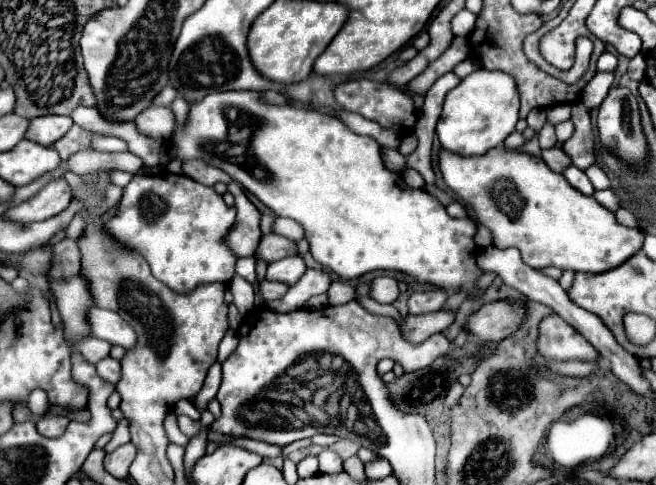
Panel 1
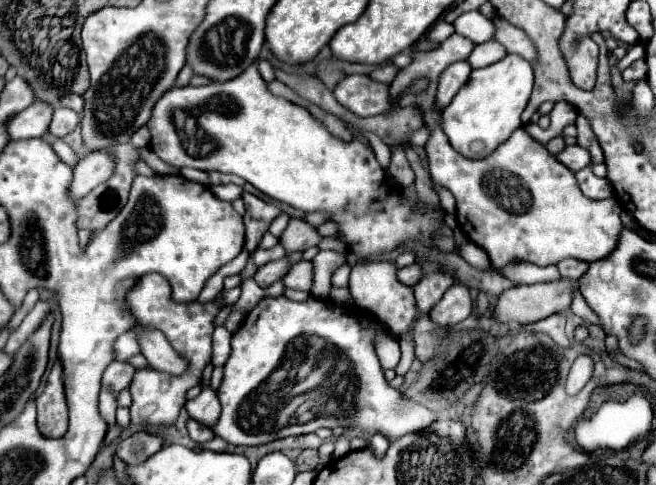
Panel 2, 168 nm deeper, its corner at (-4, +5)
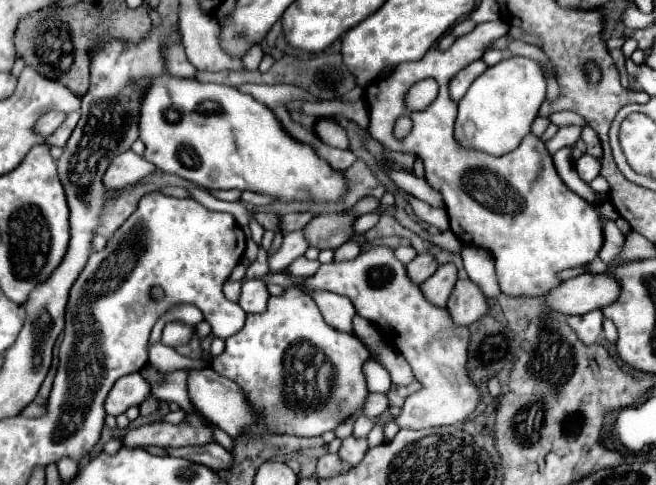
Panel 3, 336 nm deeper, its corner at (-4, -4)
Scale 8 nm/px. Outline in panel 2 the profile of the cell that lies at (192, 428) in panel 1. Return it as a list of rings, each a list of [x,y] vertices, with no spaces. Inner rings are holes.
[[[193,418],[189,420],[187,430],[189,430],[189,436],[191,436],[195,442],[199,442],[199,444],[209,442],[209,440],[213,440],[213,438],[215,438],[215,434],[211,432],[211,428],[207,428],[207,426],[199,424],[199,422],[197,422],[197,420],[193,420]]]

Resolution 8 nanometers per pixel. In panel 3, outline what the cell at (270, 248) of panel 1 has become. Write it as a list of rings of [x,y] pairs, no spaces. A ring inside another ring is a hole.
[[[329,213],[319,215],[309,221],[307,227],[303,227],[305,239],[309,241],[309,247],[317,249],[337,249],[345,241],[353,237],[353,217],[345,213]]]

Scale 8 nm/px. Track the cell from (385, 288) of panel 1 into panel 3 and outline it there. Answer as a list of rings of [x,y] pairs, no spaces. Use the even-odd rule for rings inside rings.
[[[429,253],[417,255],[409,265],[407,265],[407,275],[415,285],[421,285],[427,277],[431,277],[437,271],[437,263]]]

